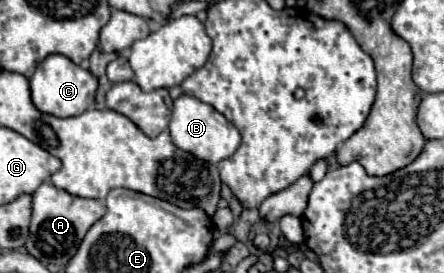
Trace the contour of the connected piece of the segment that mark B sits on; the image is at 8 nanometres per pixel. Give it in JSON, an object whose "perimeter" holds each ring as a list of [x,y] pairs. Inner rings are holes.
{"perimeter":[[[187,94],[179,96],[173,104],[169,132],[171,132],[175,146],[211,164],[217,164],[223,158],[229,158],[241,144],[241,132],[223,114],[219,114],[213,106],[201,102],[199,98],[193,98]]]}

